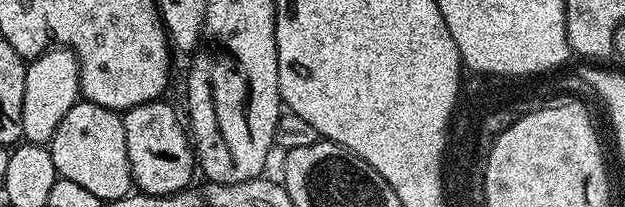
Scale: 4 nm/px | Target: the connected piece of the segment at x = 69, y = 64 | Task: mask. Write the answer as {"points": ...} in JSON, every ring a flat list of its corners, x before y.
{"points":[[54,46,49,51,38,56,36,60,28,61,25,69,25,85,23,86,23,137,28,143,48,145,49,139,59,130,59,122,63,122,63,114,75,106,81,96,81,68,77,58,64,46]]}

